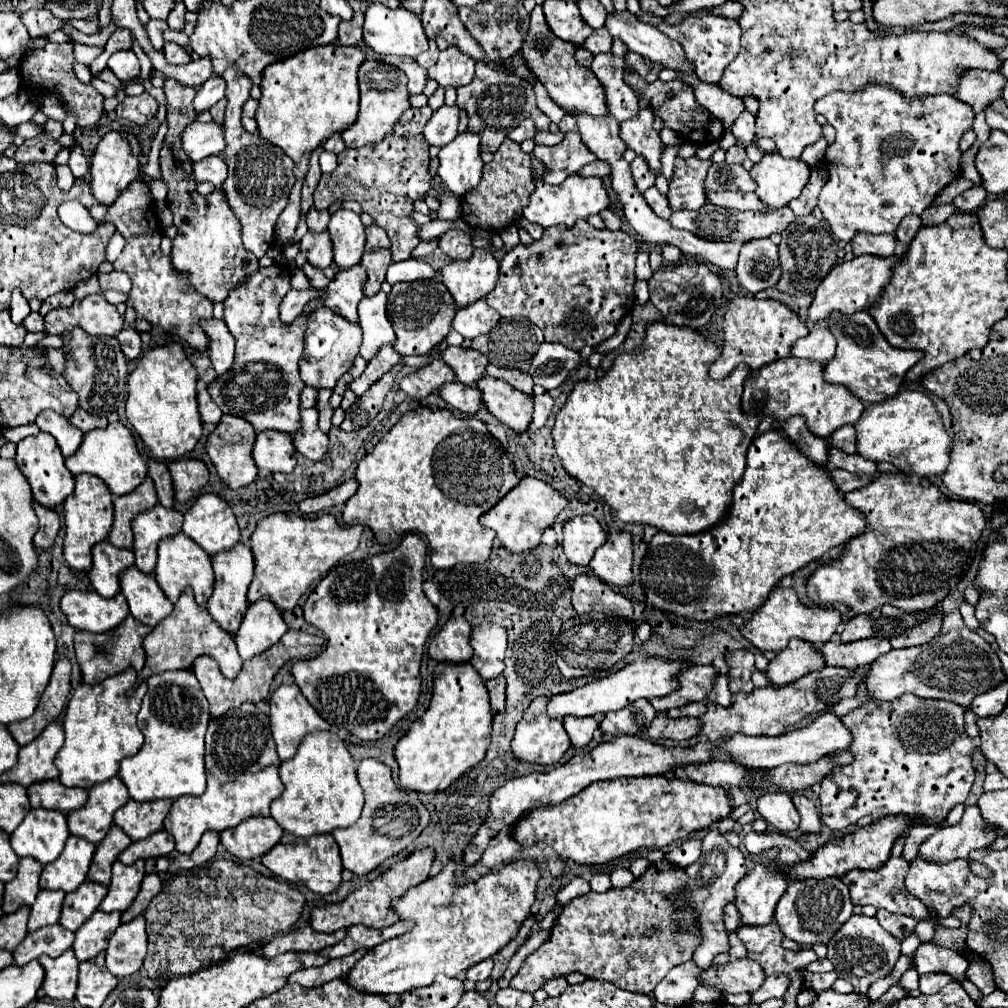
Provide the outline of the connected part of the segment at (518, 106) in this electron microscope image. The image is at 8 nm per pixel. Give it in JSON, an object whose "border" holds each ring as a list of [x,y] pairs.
{"border":[[[479,61],[475,65],[475,77],[469,85],[457,89],[457,107],[465,107],[469,113],[469,129],[481,133],[481,149],[495,153],[503,139],[517,127],[517,121],[533,119],[537,131],[549,131],[551,119],[533,103],[531,83],[513,73],[493,73],[493,69]]]}

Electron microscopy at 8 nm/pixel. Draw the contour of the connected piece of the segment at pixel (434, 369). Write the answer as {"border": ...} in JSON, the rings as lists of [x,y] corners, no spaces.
{"border":[[[435,359],[433,363],[417,369],[415,373],[403,377],[401,381],[401,391],[405,391],[413,399],[423,399],[437,391],[441,385],[451,383],[455,379],[453,369],[445,365],[445,361]]]}

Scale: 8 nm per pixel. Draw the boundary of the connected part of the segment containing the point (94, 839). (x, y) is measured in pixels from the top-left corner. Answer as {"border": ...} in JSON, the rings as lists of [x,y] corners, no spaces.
{"border":[[[115,775],[105,783],[97,783],[89,789],[89,799],[81,809],[67,813],[71,835],[83,837],[91,843],[99,843],[113,825],[113,813],[129,801],[127,787]]]}

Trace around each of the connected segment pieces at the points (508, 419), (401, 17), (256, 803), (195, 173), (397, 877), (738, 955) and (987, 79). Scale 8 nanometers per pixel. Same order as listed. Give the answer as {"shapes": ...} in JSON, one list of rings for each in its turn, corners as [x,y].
{"shapes":[[[[483,377],[483,381],[477,383],[477,387],[483,395],[485,407],[501,423],[505,423],[517,433],[523,433],[529,429],[529,423],[533,417],[533,397],[531,395],[525,395],[519,389],[495,377]]],[[[371,3],[365,11],[365,23],[363,23],[363,41],[367,47],[371,47],[375,53],[381,55],[407,55],[417,57],[423,51],[427,51],[427,35],[423,31],[421,19],[415,13],[409,13],[407,9],[389,9],[383,3]]],[[[245,703],[237,709],[229,709],[223,717],[211,719],[205,735],[205,769],[207,789],[199,797],[179,797],[173,801],[169,815],[165,817],[165,831],[173,835],[175,849],[179,853],[193,853],[205,831],[225,831],[237,827],[249,817],[269,817],[269,805],[283,793],[283,781],[279,779],[281,759],[277,757],[275,741],[269,729],[269,715],[259,711],[255,705]]],[[[211,155],[211,157],[205,157],[197,163],[193,163],[191,167],[191,173],[189,173],[189,179],[193,183],[213,183],[215,187],[221,187],[221,183],[225,181],[227,177],[227,165],[221,157],[217,155]]],[[[429,847],[413,851],[407,859],[391,865],[381,877],[377,877],[377,879],[369,881],[367,885],[363,885],[361,889],[349,893],[345,897],[345,901],[337,903],[337,905],[327,905],[323,909],[315,909],[311,913],[311,927],[315,931],[321,931],[321,933],[335,933],[341,927],[353,927],[353,925],[365,925],[365,927],[373,927],[373,929],[383,929],[383,927],[389,927],[389,925],[397,923],[399,915],[393,911],[391,901],[401,897],[409,887],[419,885],[421,881],[425,881],[429,877],[433,859],[435,859],[435,851],[429,849]]],[[[735,931],[729,933],[729,943],[731,943],[731,951],[729,951],[729,957],[731,957],[731,959],[745,959],[745,957],[747,957],[747,949],[745,949],[745,945],[739,941],[739,937],[737,937]]],[[[961,69],[959,85],[955,87],[953,97],[973,107],[973,113],[981,113],[991,101],[1001,97],[1001,89],[1007,77],[993,71],[979,69]]]]}

